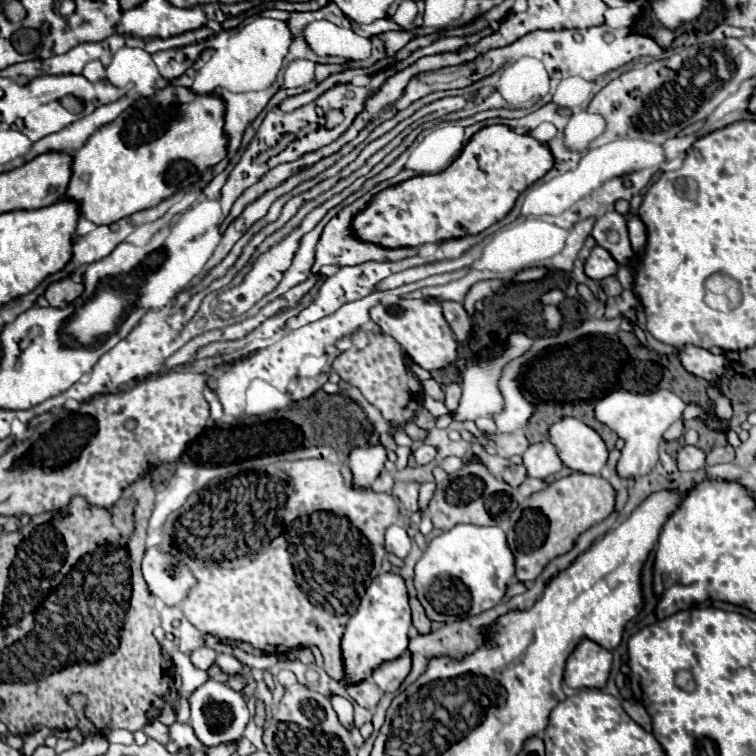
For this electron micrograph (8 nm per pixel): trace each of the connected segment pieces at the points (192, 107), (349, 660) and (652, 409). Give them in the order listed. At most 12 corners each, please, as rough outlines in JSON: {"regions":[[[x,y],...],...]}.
{"regions":[[[166,85],[74,153],[110,225],[226,159],[226,103]],[[378,575],[342,637],[358,685],[408,649],[404,579]],[[618,389],[596,419],[626,441],[620,477],[648,475],[686,403],[670,391]]]}

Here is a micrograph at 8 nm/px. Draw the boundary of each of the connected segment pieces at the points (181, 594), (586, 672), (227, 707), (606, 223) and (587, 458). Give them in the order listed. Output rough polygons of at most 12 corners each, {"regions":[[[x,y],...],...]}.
{"regions":[[[152,547],[142,573],[148,589],[170,607],[196,585],[192,571]],[[584,639],[570,655],[564,683],[602,689],[612,653]],[[208,679],[190,697],[204,747],[238,743],[250,721],[244,697]],[[608,211],[596,219],[592,237],[618,265],[634,251],[626,217]],[[564,417],[548,435],[568,469],[600,475],[604,439]]]}

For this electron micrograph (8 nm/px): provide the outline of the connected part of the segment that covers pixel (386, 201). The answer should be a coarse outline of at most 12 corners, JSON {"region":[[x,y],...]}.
{"region":[[488,125],[438,175],[374,195],[354,233],[382,247],[476,235],[554,165]]}

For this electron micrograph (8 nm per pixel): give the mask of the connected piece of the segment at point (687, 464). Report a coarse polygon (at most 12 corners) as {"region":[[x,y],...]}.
{"region":[[684,445],[678,451],[680,471],[706,467],[702,449]]}

